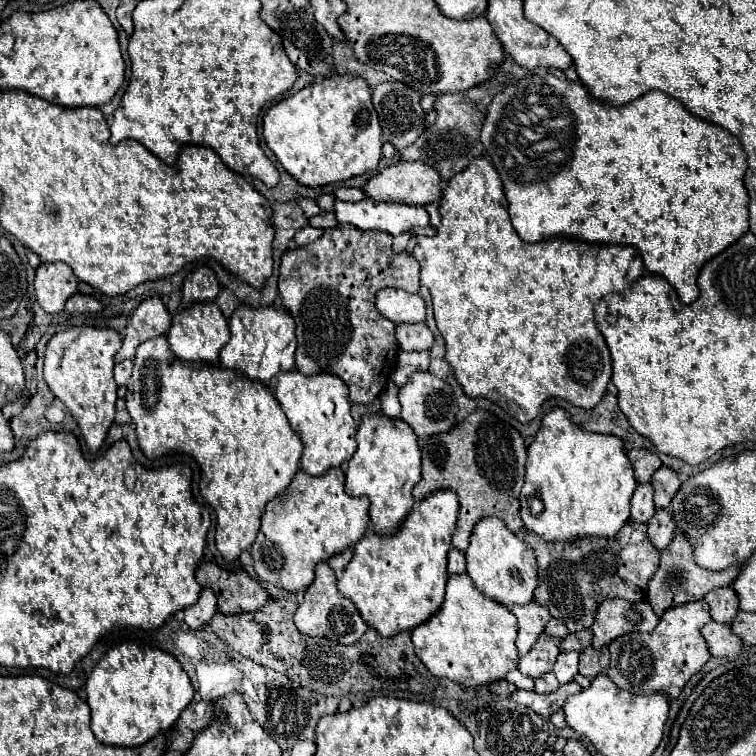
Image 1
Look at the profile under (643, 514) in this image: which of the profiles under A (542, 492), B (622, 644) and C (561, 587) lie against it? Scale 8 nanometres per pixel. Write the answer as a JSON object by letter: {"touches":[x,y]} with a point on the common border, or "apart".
{"A":{"touches":[630,501]},"B":"apart","C":{"touches":[638,522]}}

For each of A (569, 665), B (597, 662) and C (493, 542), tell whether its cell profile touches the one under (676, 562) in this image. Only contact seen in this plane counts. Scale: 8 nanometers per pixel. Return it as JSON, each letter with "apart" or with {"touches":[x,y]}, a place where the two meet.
{"A":"apart","B":"apart","C":"apart"}

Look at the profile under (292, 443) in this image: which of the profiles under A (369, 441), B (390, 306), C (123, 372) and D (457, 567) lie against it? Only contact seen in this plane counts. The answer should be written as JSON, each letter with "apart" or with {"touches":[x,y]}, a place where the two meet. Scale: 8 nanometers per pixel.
{"A":"apart","B":"apart","C":{"touches":[131,373]},"D":"apart"}

